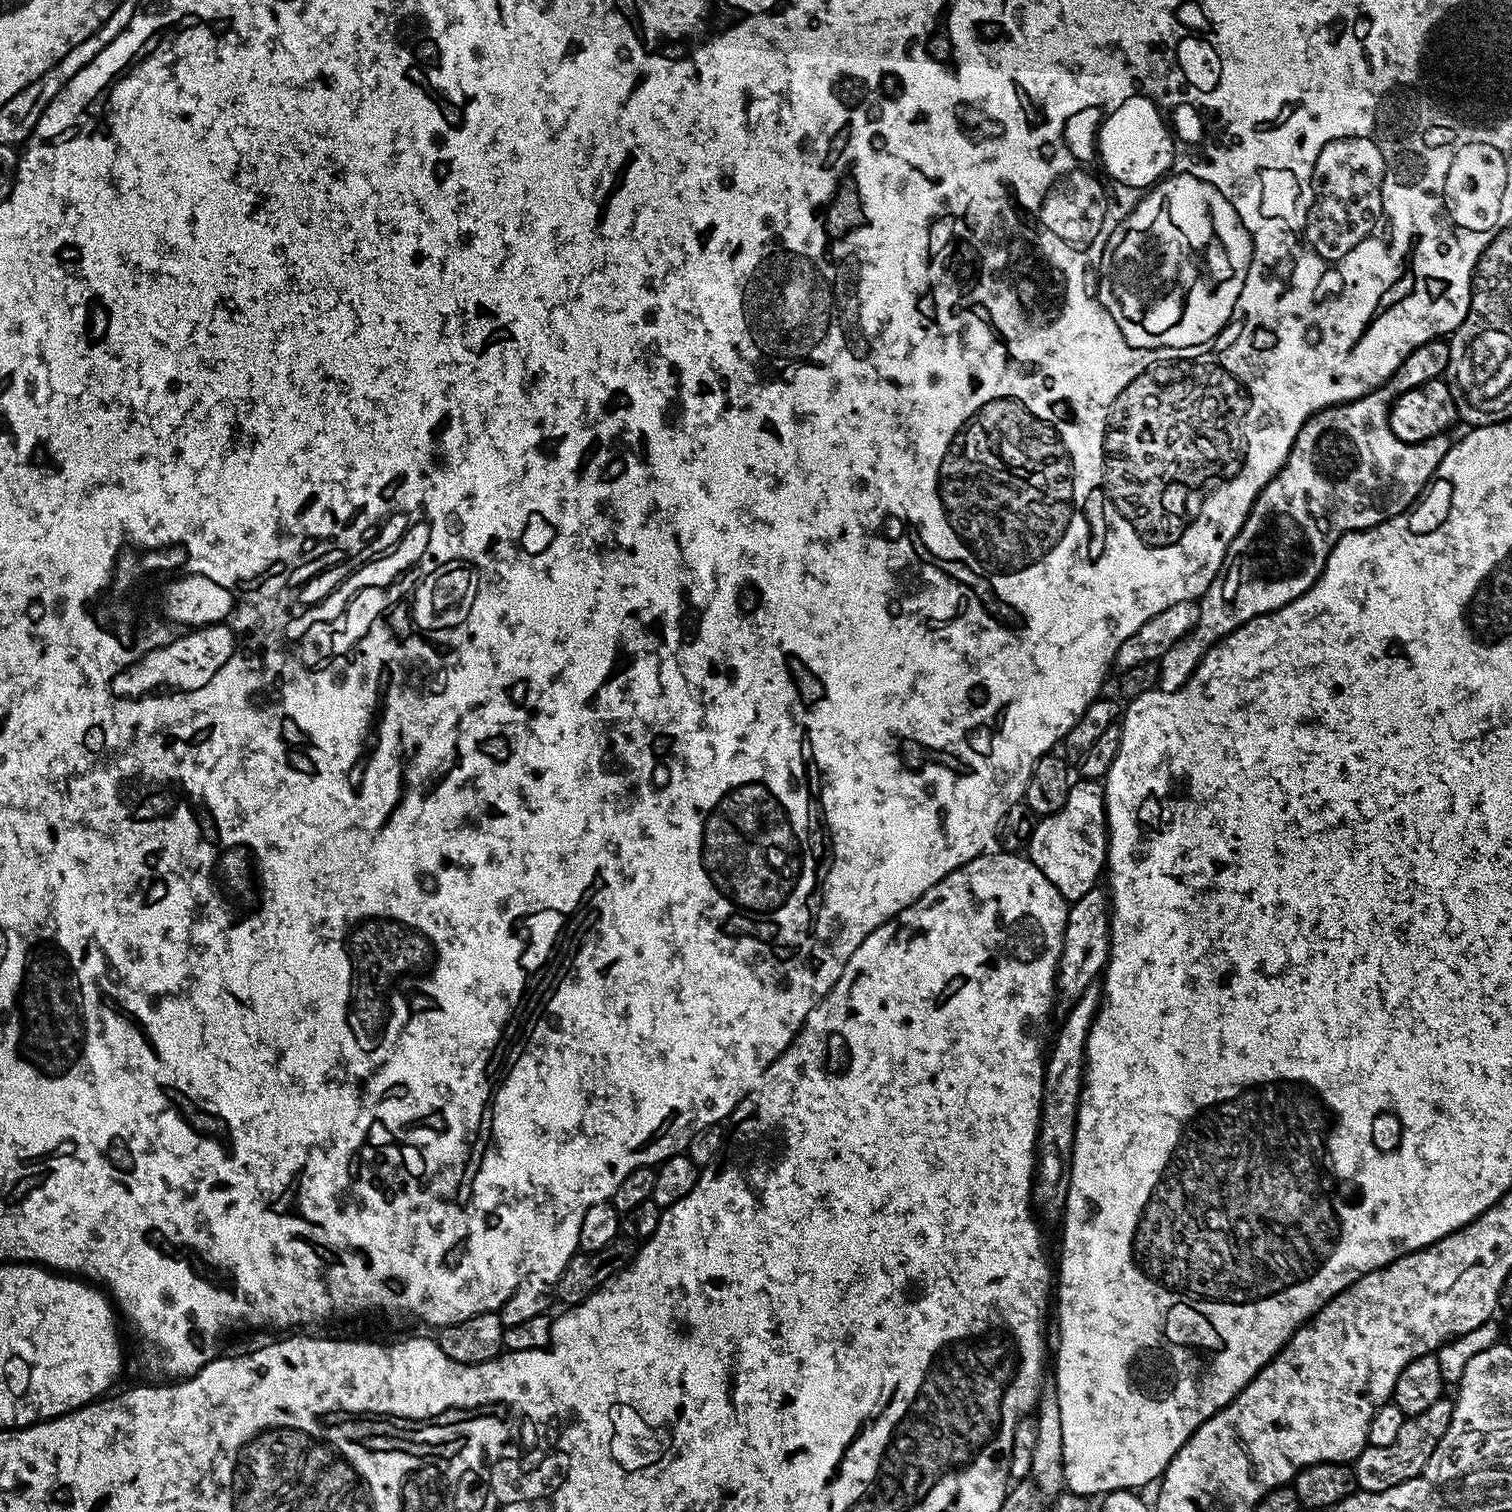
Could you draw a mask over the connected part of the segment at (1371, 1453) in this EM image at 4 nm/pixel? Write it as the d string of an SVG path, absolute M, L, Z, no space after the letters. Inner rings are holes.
M1441 1398L1422 1414L1407 1417L1401 1429L1398 1430L1394 1442L1390 1442L1390 1446L1374 1446L1373 1444L1365 1446L1354 1461L1357 1489L1361 1492L1390 1490L1394 1486L1420 1475L1424 1471L1426 1462L1430 1462L1430 1454L1434 1454L1438 1442L1449 1428L1450 1418L1453 1414L1452 1405L1451 1399Z

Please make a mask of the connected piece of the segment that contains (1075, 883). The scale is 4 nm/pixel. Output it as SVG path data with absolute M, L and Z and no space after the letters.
M1077 779L1066 794L1062 810L1037 819L1026 855L1069 902L1082 898L1097 887L1108 862L1108 815L1104 805L1104 786L1098 780Z

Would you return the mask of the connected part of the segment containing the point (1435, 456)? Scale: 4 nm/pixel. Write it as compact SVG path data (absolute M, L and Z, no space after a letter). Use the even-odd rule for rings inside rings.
M1437 338L1426 342L1422 346L1418 346L1405 358L1402 366L1398 366L1398 370L1394 370L1394 374L1390 378L1386 378L1386 382L1382 382L1382 386L1370 390L1366 395L1357 400L1351 400L1345 404L1332 404L1330 407L1316 412L1304 423L1302 430L1298 430L1298 438L1294 442L1294 446L1290 450L1286 462L1280 468L1279 474L1260 491L1258 498L1252 503L1252 509L1246 518L1246 522L1242 526L1242 530L1238 530L1234 542L1230 542L1230 546L1226 550L1226 558L1214 578L1214 582L1208 587L1208 591L1199 597L1198 603L1200 609L1198 610L1196 624L1192 627L1188 635L1183 636L1178 642L1174 642L1174 646L1170 646L1170 650L1166 650L1166 654L1162 654L1162 658L1158 661L1160 666L1159 691L1173 692L1181 688L1183 684L1192 677L1194 670L1202 662L1202 658L1206 653L1208 653L1219 640L1226 638L1234 630L1241 628L1246 622L1250 622L1259 616L1267 616L1269 612L1278 610L1282 606L1294 602L1294 598L1306 594L1306 590L1310 590L1310 586L1314 586L1316 579L1324 572L1326 562L1330 558L1330 550L1347 532L1360 532L1363 528L1378 526L1390 518L1400 516L1404 512L1409 511L1409 509L1419 501L1422 493L1427 489L1433 477L1435 477L1442 458L1446 458L1449 445L1447 443L1440 444L1444 442L1425 442L1423 444L1407 444L1406 442L1402 442L1396 437L1394 430L1390 430L1388 415L1392 409L1392 403L1394 403L1403 392L1409 392L1412 388L1416 388L1418 385L1425 384L1431 380L1439 380L1447 373L1448 363L1450 362L1450 350L1448 346L1449 341L1444 338Z

